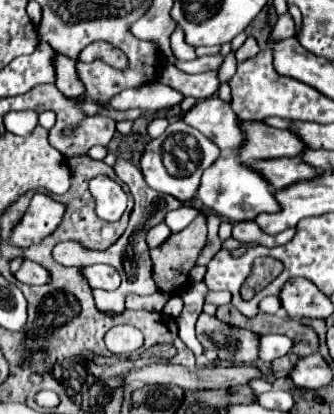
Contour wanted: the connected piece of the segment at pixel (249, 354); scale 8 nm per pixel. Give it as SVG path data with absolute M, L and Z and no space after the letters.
M201 313L197 321L197 339L205 349L213 349L219 355L219 361L249 365L257 361L257 335L227 325L217 317Z

